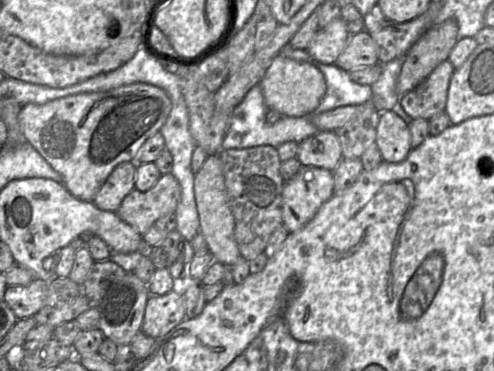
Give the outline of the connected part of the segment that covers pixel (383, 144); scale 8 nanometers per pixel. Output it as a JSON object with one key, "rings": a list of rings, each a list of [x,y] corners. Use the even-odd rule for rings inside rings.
{"rings":[[[392,110],[381,112],[375,143],[384,161],[402,162],[412,150],[409,125]]]}

